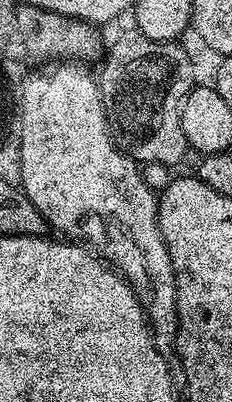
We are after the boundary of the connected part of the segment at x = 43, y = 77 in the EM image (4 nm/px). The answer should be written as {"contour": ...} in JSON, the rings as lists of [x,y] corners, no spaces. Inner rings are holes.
{"contour":[[[61,60],[56,64],[49,64],[44,67],[43,72],[38,72],[35,75],[29,75],[26,79],[29,81],[27,88],[27,106],[24,109],[24,120],[31,116],[31,134],[33,128],[37,128],[43,138],[43,148],[31,148],[31,150],[39,150],[33,154],[27,152],[20,152],[19,173],[21,172],[21,179],[19,185],[21,191],[27,196],[27,200],[31,200],[31,204],[35,204],[35,208],[39,208],[39,212],[45,217],[46,223],[50,227],[53,226],[58,235],[64,236],[69,240],[80,240],[82,243],[88,244],[100,257],[104,258],[106,262],[112,264],[116,269],[124,274],[129,286],[133,289],[134,294],[144,303],[145,317],[149,319],[149,329],[153,335],[153,342],[158,350],[161,348],[171,348],[175,346],[177,340],[177,329],[179,328],[179,312],[177,311],[177,289],[175,288],[175,272],[171,264],[171,256],[167,252],[167,244],[163,240],[163,236],[157,227],[157,199],[158,195],[144,183],[144,178],[141,175],[142,167],[135,159],[130,158],[125,151],[117,147],[117,143],[109,137],[109,125],[105,119],[105,109],[103,108],[103,100],[101,99],[101,87],[98,79],[93,78],[88,74],[84,65],[78,64],[73,60]]]}

